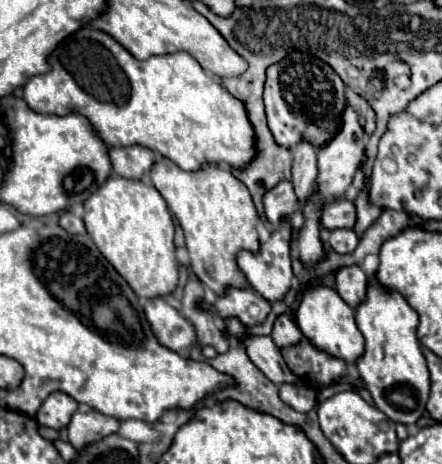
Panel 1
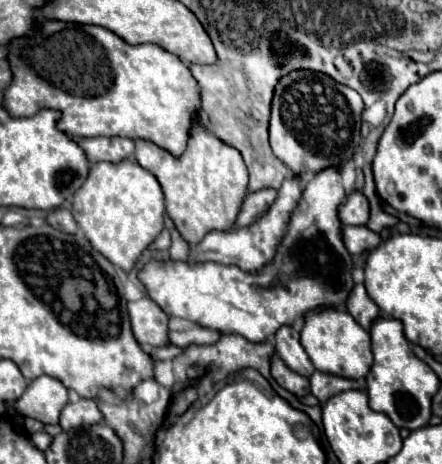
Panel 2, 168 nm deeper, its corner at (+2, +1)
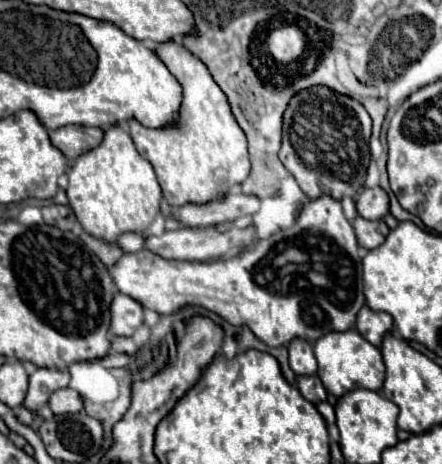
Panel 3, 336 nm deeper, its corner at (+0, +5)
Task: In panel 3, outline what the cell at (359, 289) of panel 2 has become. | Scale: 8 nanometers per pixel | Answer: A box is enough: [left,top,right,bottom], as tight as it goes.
[356,306,394,348]

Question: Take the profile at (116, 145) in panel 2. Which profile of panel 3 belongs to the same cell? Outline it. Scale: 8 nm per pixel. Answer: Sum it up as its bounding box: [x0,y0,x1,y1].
[48,124,104,160]

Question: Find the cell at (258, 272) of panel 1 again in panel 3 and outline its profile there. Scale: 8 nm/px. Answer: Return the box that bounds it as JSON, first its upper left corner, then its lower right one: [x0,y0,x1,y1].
[144,226,254,260]

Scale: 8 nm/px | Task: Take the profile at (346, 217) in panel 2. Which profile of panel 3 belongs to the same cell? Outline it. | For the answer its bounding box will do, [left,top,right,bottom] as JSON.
[356,186,390,220]

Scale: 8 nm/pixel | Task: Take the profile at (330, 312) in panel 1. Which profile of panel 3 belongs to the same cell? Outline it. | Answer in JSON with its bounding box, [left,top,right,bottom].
[314,330,386,398]

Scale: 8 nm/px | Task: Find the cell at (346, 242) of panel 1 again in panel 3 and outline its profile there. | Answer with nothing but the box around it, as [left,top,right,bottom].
[352,216,390,250]

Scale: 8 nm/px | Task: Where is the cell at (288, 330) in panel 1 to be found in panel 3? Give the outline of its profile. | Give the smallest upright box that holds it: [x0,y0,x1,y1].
[288,340,316,376]

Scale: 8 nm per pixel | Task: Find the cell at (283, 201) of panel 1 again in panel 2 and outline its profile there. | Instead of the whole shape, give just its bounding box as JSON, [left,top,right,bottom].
[236,188,276,226]

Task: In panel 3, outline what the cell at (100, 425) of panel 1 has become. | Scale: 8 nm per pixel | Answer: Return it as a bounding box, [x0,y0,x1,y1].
[48,388,82,414]

